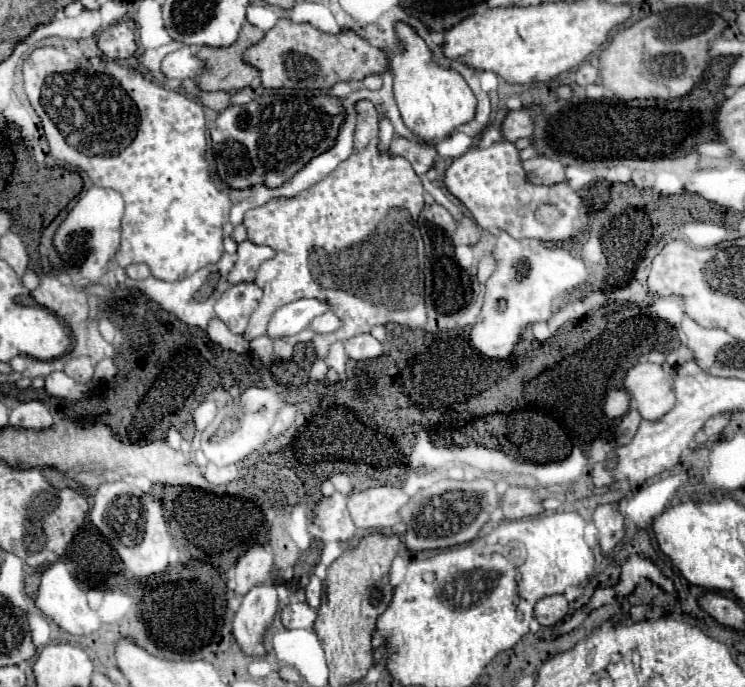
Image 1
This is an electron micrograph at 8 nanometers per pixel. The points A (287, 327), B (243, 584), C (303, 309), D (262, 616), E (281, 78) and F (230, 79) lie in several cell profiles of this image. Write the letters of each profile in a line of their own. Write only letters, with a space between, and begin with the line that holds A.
A C
B
D
E
F

